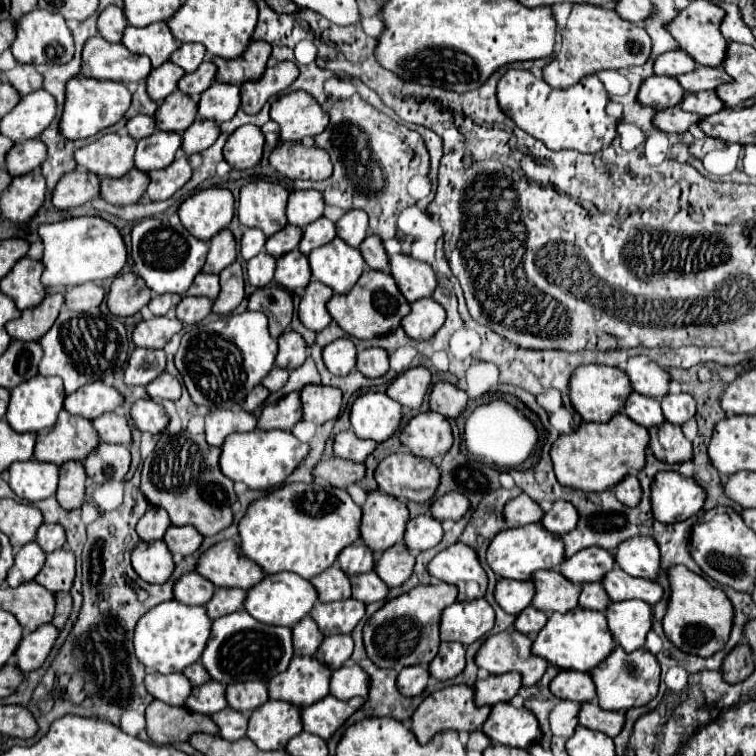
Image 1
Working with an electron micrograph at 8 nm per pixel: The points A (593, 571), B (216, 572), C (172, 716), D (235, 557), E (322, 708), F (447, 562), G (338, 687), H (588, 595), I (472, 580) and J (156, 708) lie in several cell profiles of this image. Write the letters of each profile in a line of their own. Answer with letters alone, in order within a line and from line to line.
A
B D
C J
E
F I
G
H

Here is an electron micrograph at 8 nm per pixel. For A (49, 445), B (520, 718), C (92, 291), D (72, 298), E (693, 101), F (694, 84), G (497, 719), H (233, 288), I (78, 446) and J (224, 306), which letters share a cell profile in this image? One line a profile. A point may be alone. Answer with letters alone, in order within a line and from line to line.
A I
B G
C D
E
F
H J

